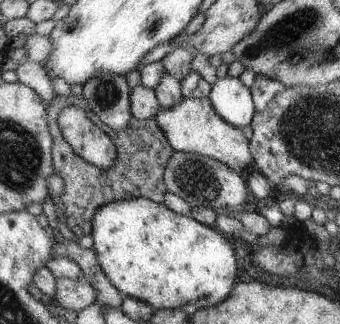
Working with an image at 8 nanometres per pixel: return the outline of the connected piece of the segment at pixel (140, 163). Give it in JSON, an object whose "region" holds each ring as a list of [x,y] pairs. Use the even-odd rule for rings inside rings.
{"region":[[[56,94],[54,102],[46,106],[46,112],[48,128],[50,128],[50,134],[52,134],[54,174],[64,180],[64,192],[61,198],[66,216],[66,225],[77,238],[91,234],[94,213],[105,204],[136,197],[144,197],[158,204],[163,202],[165,195],[168,193],[163,179],[164,168],[175,150],[168,144],[164,132],[154,118],[140,120],[133,117],[130,118],[126,128],[112,130],[90,110],[88,103],[82,96],[78,97],[72,94],[69,97]],[[68,106],[82,108],[88,118],[112,140],[117,156],[112,167],[100,169],[86,162],[81,156],[78,156],[72,145],[62,136],[60,126],[58,126],[58,118],[60,118],[62,110],[68,108]]]}

